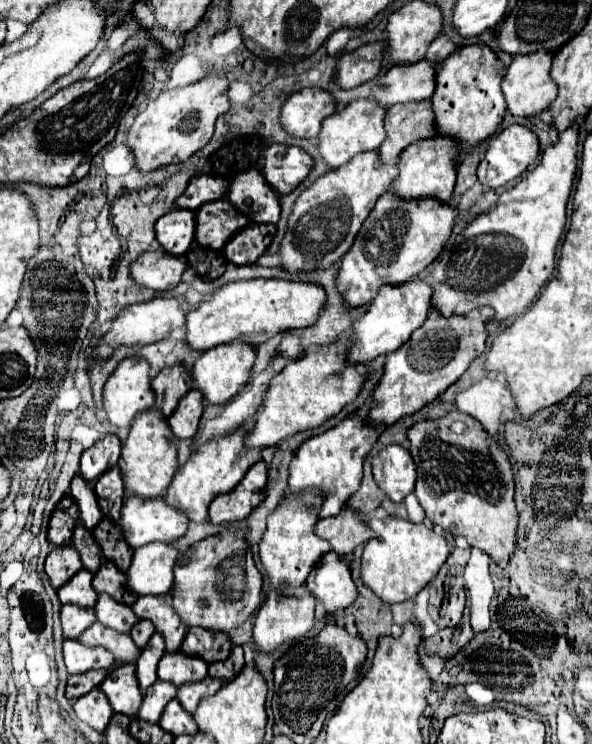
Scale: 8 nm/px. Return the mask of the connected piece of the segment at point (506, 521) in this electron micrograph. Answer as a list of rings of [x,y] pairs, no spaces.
[[[450,410],[434,420],[416,422],[408,430],[408,440],[410,440],[410,454],[418,470],[418,482],[414,494],[420,506],[424,508],[426,516],[434,524],[440,524],[444,530],[464,536],[470,546],[484,550],[496,562],[506,560],[512,554],[516,542],[518,512],[514,506],[512,466],[508,454],[502,450],[502,444],[494,436],[490,436],[482,428],[482,424],[478,424],[478,420],[460,410]]]

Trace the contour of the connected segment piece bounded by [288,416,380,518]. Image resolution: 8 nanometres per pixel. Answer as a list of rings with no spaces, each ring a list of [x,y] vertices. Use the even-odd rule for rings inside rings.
[[[348,416],[342,420],[338,426],[330,428],[328,432],[322,432],[310,440],[306,440],[294,460],[290,462],[288,468],[288,488],[292,494],[302,494],[308,488],[316,488],[322,492],[322,506],[318,512],[318,518],[328,518],[336,516],[346,502],[350,500],[352,494],[360,488],[362,482],[362,462],[366,454],[370,452],[372,444],[378,438],[376,428],[362,428],[358,424],[358,416]]]

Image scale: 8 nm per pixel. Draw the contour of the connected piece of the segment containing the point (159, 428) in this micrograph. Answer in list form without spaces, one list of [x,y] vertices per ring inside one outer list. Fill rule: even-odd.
[[[152,408],[150,412],[142,412],[142,416],[134,420],[130,434],[122,444],[122,456],[118,468],[122,472],[124,490],[128,496],[142,496],[142,498],[164,496],[166,488],[170,486],[178,470],[178,460],[176,460],[176,438],[172,436],[168,422],[162,420],[162,416],[158,416],[156,408]]]

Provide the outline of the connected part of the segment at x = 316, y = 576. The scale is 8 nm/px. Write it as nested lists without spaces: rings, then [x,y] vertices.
[[[332,552],[322,556],[322,560],[314,566],[310,580],[306,580],[306,588],[324,604],[328,614],[348,608],[356,600],[356,584],[352,582],[350,566],[338,560]]]

